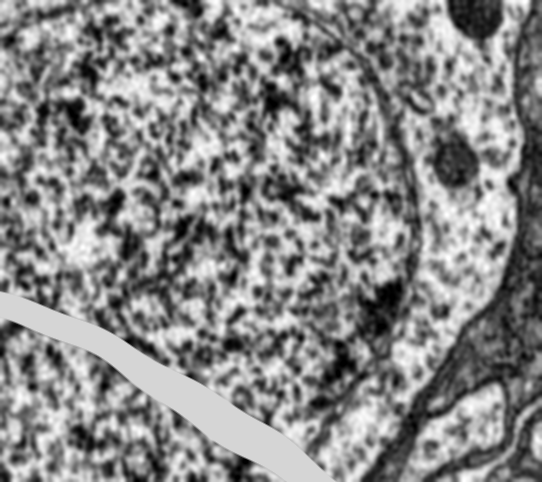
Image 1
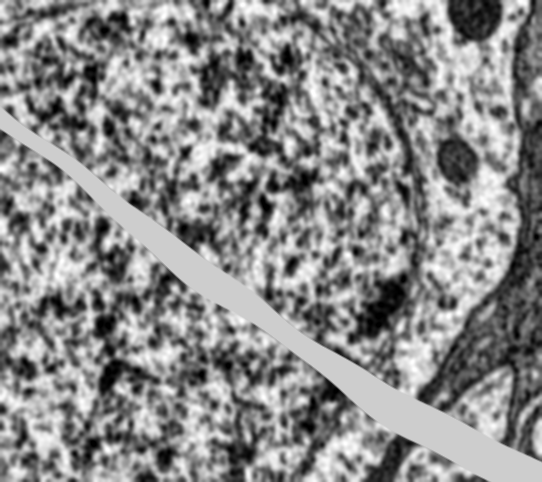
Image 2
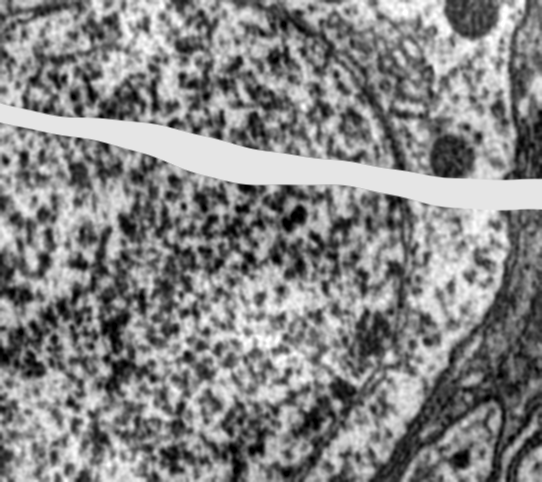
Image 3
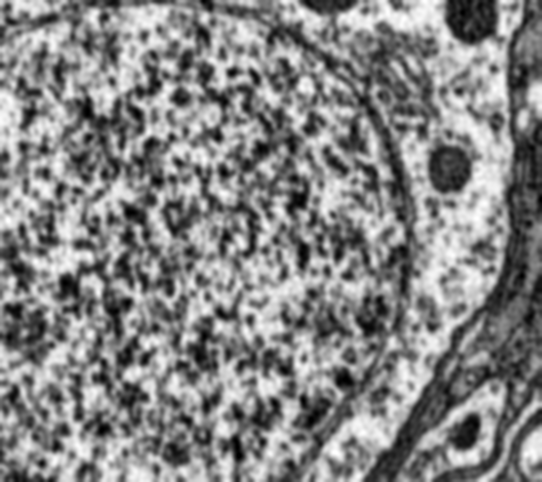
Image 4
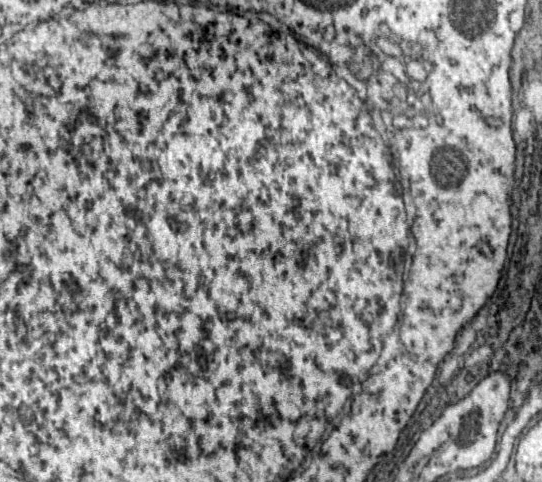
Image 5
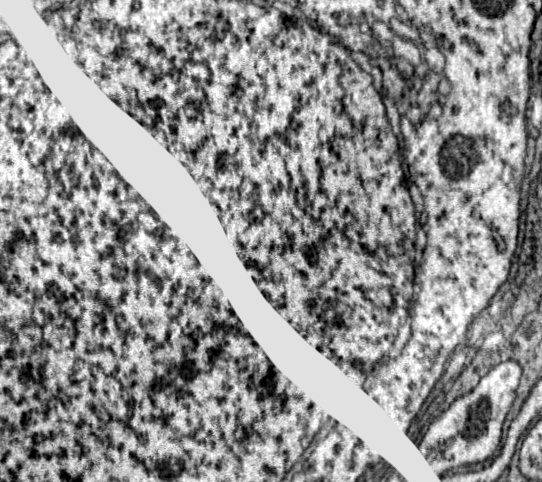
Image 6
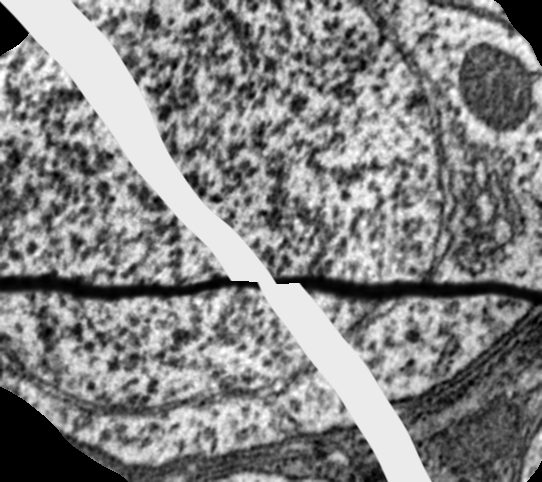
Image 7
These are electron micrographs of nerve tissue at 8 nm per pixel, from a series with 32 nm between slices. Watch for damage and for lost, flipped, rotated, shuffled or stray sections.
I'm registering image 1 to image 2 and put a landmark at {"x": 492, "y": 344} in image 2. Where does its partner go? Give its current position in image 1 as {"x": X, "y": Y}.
{"x": 483, "y": 357}

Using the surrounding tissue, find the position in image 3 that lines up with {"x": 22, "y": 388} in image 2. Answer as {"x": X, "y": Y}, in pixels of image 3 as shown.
{"x": 31, "y": 385}

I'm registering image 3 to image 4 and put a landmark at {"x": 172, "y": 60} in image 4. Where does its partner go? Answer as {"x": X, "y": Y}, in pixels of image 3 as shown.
{"x": 174, "y": 47}

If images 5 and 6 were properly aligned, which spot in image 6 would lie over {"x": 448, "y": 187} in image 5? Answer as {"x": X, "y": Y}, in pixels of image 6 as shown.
{"x": 457, "y": 179}

